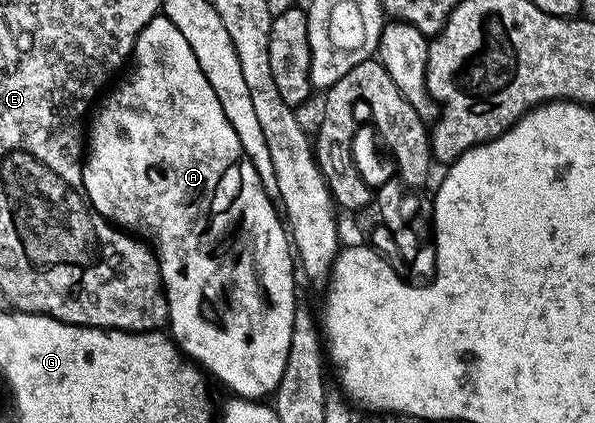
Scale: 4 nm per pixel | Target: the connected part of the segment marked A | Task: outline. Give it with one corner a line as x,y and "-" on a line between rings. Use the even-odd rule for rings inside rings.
157,16
142,28
142,32
136,38
135,62
136,67
133,68
132,75
125,82
117,81
107,91
108,102
102,103
97,108
96,115
94,115
95,110
91,115
92,126
90,122
90,129
86,134
86,161
83,163
84,191
88,193
88,201
103,218
125,231
139,232
154,247
156,259
160,261
160,281
164,293
168,295
167,325
172,326
170,337
180,347
180,353
197,363
200,369
211,375
213,379
216,377
226,389
232,390
228,392
235,397
267,399
267,394
268,397
275,395
278,384
282,380
282,372
286,368
286,356
290,352
290,332
298,305
297,271
294,269
294,250
290,245
290,235
273,199
265,192
256,169
244,157
238,132
234,132
230,120
226,120
226,112
222,112
222,104
218,104
218,96
214,96
214,88
210,88
210,80
202,76
202,68
198,68
198,60
194,60
194,51
190,48
190,44
186,44
186,36
182,36
182,32
174,28
170,19

